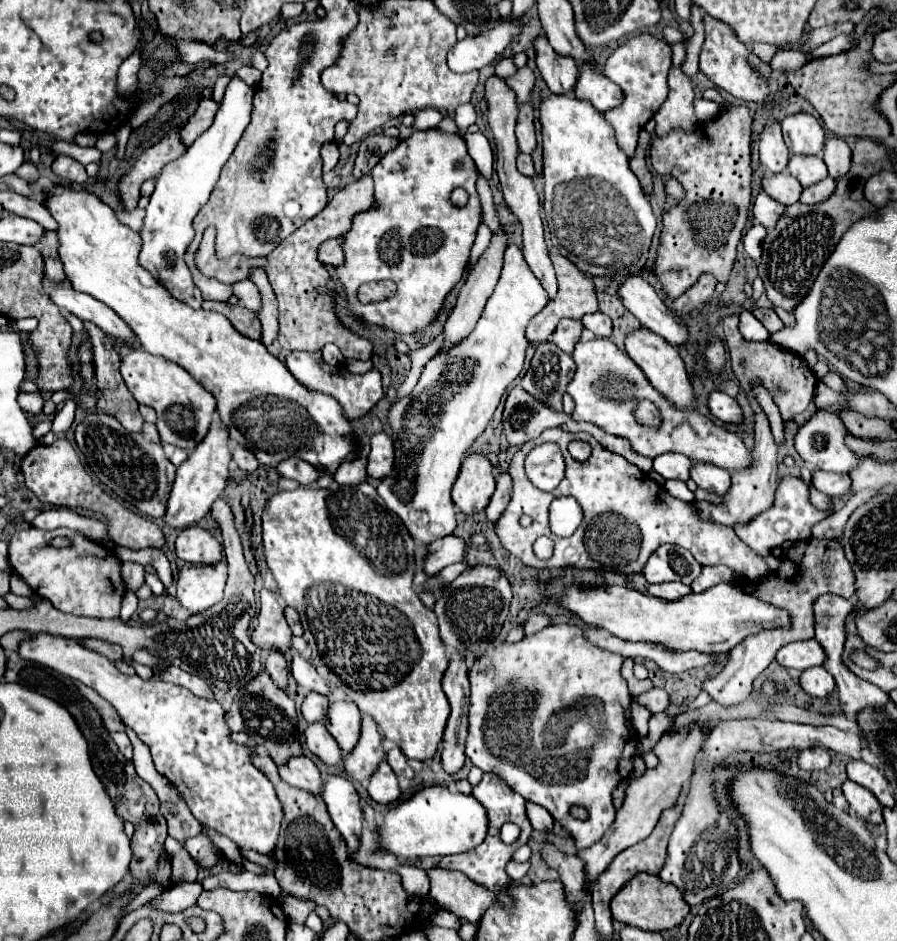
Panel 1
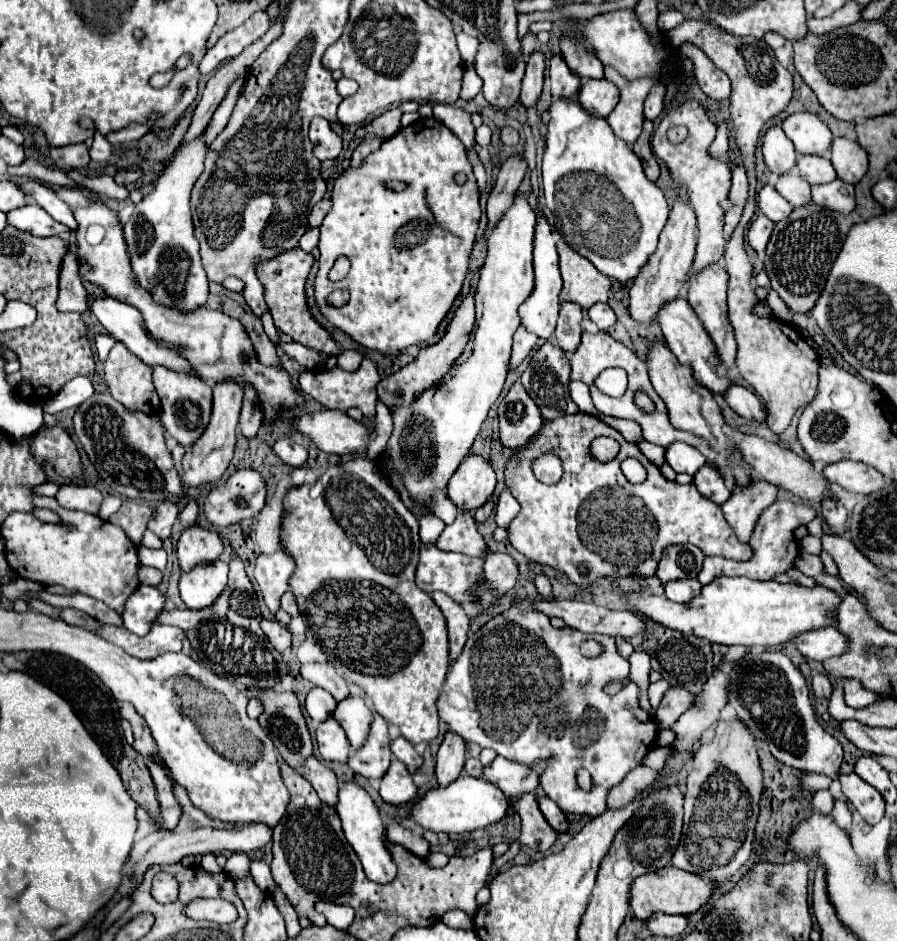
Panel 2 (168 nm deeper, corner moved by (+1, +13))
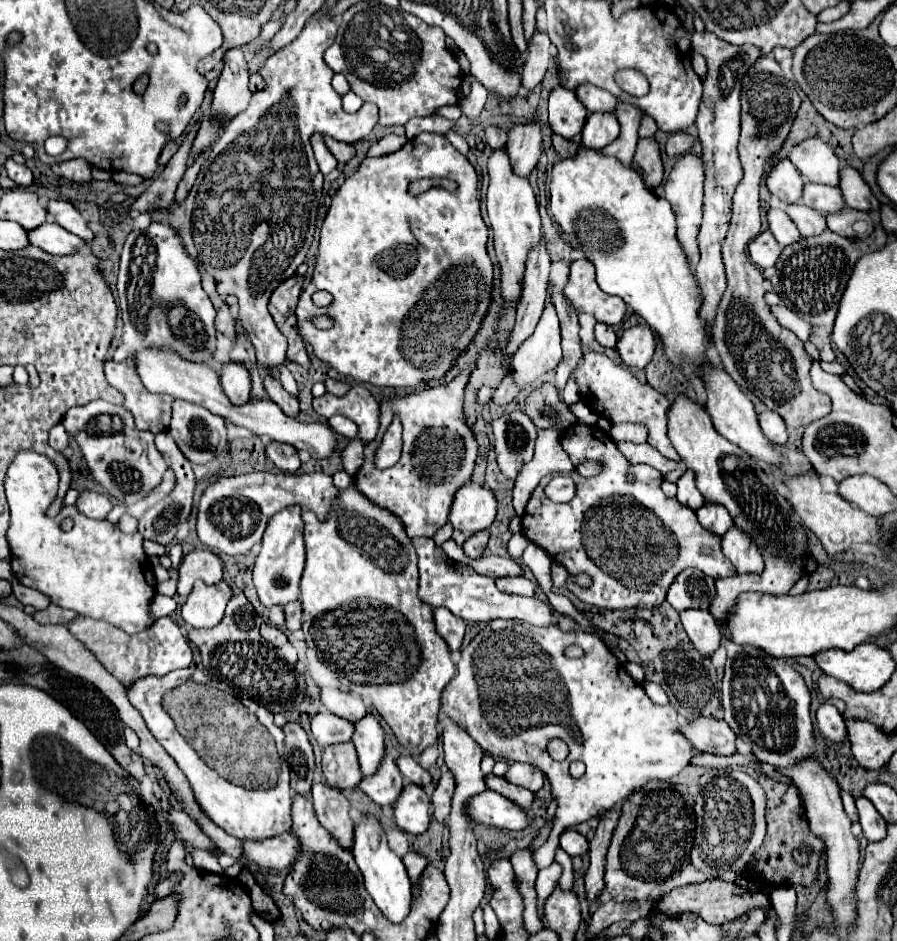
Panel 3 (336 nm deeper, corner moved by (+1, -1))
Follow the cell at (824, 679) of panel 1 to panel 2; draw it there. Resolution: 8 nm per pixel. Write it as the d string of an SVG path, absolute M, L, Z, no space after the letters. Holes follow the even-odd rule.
M814 673L812 677L812 691L818 699L830 699L832 695L832 683L828 679L828 675L820 675L820 673Z

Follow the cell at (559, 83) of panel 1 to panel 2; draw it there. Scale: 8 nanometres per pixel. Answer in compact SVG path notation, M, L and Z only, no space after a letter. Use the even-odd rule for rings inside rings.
M552 57L550 61L550 91L554 99L570 99L578 95L578 89L582 85L582 79L576 77L568 69L562 57Z

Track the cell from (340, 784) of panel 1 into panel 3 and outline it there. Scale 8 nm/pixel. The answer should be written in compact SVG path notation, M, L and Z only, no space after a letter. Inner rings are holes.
M362 815L362 819L356 823L354 827L354 845L352 845L352 853L354 859L364 875L364 883L366 889L370 893L370 897L374 899L374 903L378 905L378 909L392 921L392 923L400 923L410 909L410 877L404 869L402 859L390 851L388 843L386 843L386 833L384 827L380 825L380 821L372 815Z

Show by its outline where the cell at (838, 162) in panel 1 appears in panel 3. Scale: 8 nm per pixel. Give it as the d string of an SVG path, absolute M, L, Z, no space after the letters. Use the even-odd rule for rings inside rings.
M844 165L840 171L840 183L838 183L842 195L844 195L844 203L852 209L860 209L860 211L876 211L880 207L878 199L872 197L870 187L866 185L866 181L862 179L862 175L852 169L850 165Z

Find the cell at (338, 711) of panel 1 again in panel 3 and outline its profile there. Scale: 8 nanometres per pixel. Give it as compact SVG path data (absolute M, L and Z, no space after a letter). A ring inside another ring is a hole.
M366 715L354 723L352 743L358 751L358 763L362 775L372 775L384 755L384 731L374 715Z

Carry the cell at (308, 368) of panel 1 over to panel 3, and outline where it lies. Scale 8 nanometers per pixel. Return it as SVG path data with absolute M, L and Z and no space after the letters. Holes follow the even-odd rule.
M354 385L344 397L326 393L312 399L312 407L318 415L326 419L334 415L344 415L358 425L358 439L366 445L374 441L380 425L380 409L372 393L364 385Z

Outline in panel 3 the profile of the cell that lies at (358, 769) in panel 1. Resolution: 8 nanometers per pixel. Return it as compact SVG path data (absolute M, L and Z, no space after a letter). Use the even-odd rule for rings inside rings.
M386 749L386 755L380 761L378 771L370 777L362 777L358 787L378 805L394 805L394 801L402 793L404 779L390 755L390 749Z

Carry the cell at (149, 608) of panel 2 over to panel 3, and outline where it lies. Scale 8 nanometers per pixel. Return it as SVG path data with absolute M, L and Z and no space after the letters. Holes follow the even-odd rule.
M156 593L152 603L150 603L150 613L160 619L160 617L170 617L176 611L176 601L172 597L166 597L162 593Z

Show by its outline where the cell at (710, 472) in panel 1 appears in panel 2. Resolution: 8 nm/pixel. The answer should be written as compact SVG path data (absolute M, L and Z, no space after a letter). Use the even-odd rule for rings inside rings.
M704 465L696 475L694 475L694 485L698 489L700 495L704 495L706 499L714 501L716 505L722 505L728 501L730 491L724 483L724 479L720 477L720 473L708 465Z

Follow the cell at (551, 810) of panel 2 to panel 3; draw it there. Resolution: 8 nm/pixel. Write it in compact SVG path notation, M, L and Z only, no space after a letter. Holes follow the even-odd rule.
M564 831L560 835L560 847L568 853L568 855L584 855L588 851L588 841L584 835L580 835L578 831Z

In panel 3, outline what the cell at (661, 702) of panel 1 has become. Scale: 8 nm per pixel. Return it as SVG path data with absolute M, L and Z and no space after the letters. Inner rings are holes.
M700 715L698 719L694 719L686 725L680 725L678 733L684 735L692 747L696 747L698 751L704 751L704 753L732 755L736 751L734 731L728 727L728 723L712 719L712 717Z

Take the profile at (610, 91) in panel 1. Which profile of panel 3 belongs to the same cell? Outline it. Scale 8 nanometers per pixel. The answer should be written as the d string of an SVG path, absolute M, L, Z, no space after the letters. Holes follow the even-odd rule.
M590 113L582 129L582 145L590 149L602 149L620 133L620 125L614 113Z

